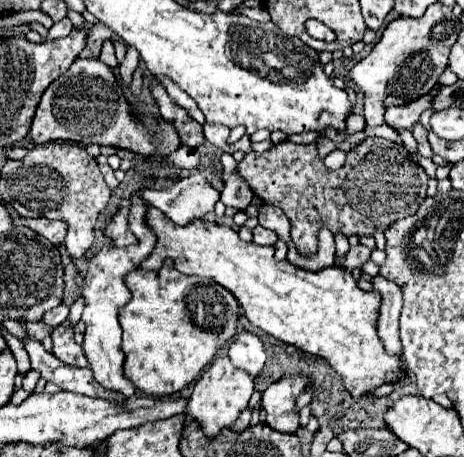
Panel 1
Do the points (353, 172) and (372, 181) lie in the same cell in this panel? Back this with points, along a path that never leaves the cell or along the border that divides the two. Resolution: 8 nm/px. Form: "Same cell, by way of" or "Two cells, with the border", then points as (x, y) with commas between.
Same cell, by way of (364, 171)

